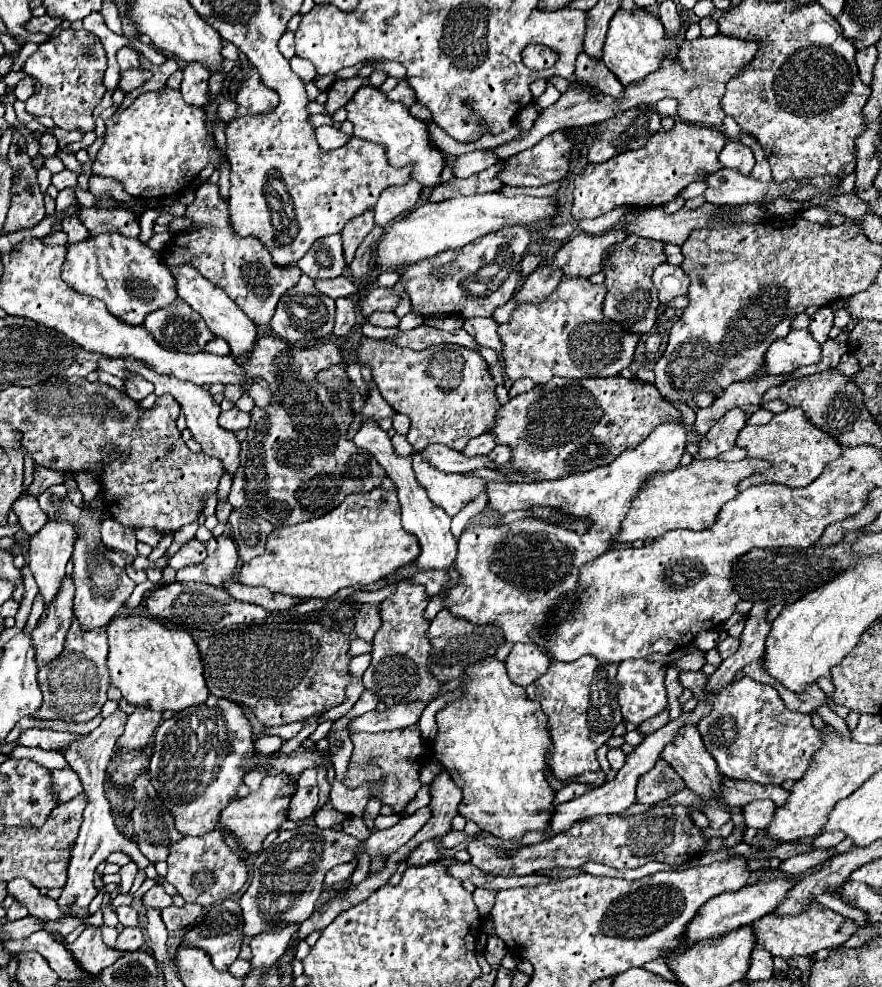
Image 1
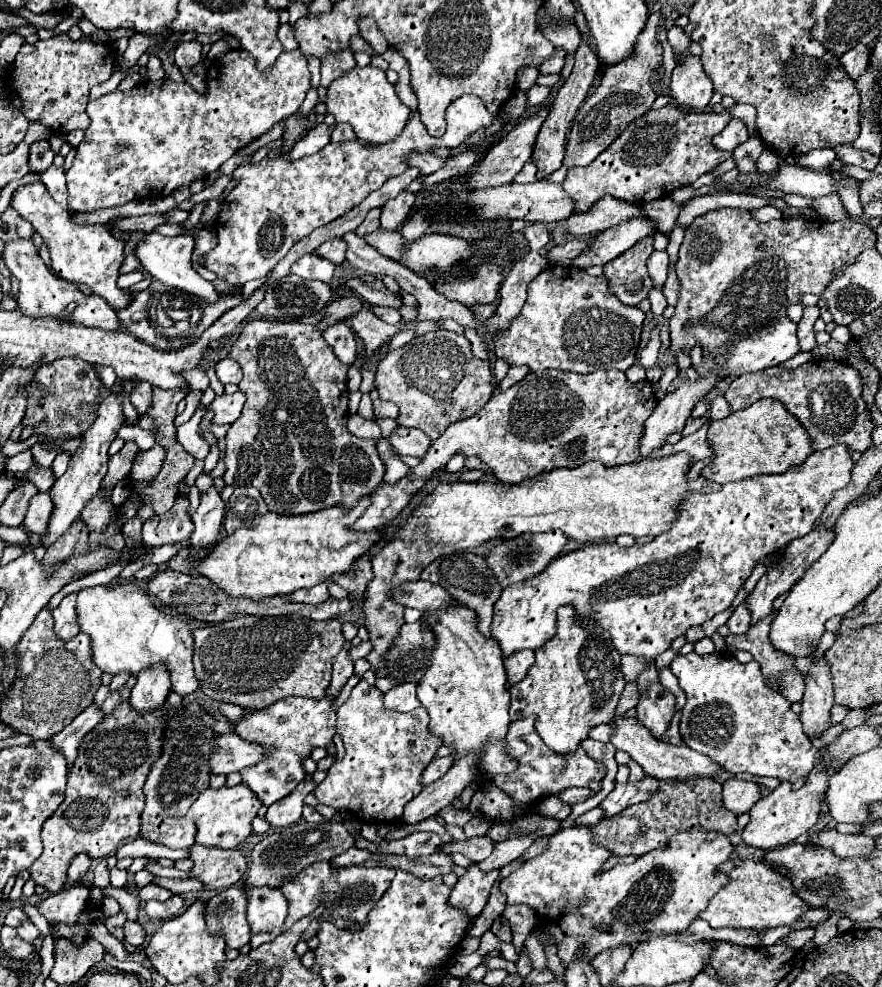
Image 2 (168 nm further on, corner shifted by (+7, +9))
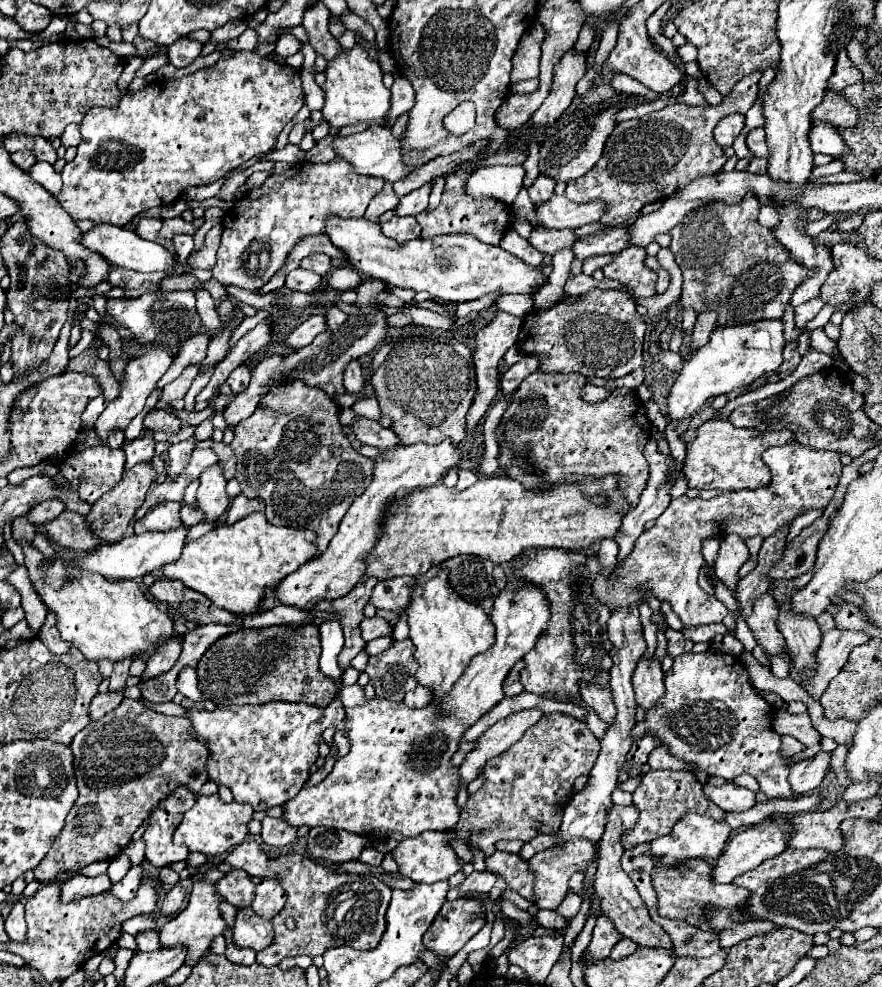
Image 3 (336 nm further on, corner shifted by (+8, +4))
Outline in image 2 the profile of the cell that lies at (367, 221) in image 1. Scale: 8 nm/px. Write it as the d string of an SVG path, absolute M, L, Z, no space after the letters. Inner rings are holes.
M339 237L335 239L329 239L327 243L323 243L321 247L315 249L315 253L335 265L341 265L345 261L345 255L343 255L343 243L339 243Z

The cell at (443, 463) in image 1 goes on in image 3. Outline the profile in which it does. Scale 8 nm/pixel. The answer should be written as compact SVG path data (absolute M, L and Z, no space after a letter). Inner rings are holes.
M358 418L352 424L352 432L356 434L356 438L362 444L370 444L376 446L380 450L392 450L400 444L398 434L392 432L392 428L384 428L380 422L376 420L368 420L368 418Z

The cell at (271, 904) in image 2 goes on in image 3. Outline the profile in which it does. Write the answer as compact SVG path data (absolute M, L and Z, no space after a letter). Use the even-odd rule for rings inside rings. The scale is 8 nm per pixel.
M252 878L252 880L256 886L252 908L264 920L272 920L284 908L286 892L276 880L268 880L268 878Z

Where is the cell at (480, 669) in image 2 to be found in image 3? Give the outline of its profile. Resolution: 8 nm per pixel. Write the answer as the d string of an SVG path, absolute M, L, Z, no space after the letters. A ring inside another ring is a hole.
M434 566L426 574L418 576L416 582L418 588L414 590L412 602L406 610L410 624L408 636L416 646L416 660L420 666L416 672L416 680L424 688L430 688L432 704L440 704L442 696L446 696L446 692L454 688L456 680L468 668L470 660L476 654L482 654L492 648L494 626L488 614L482 612L482 608L468 604L450 588L446 570Z

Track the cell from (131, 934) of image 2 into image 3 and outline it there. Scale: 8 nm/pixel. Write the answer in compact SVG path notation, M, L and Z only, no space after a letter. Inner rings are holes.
M144 930L140 934L136 934L136 944L138 944L138 950L140 952L154 952L160 948L160 942L158 942L158 932L154 930Z

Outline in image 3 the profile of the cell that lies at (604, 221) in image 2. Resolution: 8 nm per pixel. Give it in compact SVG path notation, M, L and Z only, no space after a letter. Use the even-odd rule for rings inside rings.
M536 226L528 238L528 242L538 248L544 254L554 256L562 248L570 248L570 244L576 242L576 230L564 228L564 230L546 230L542 226Z

